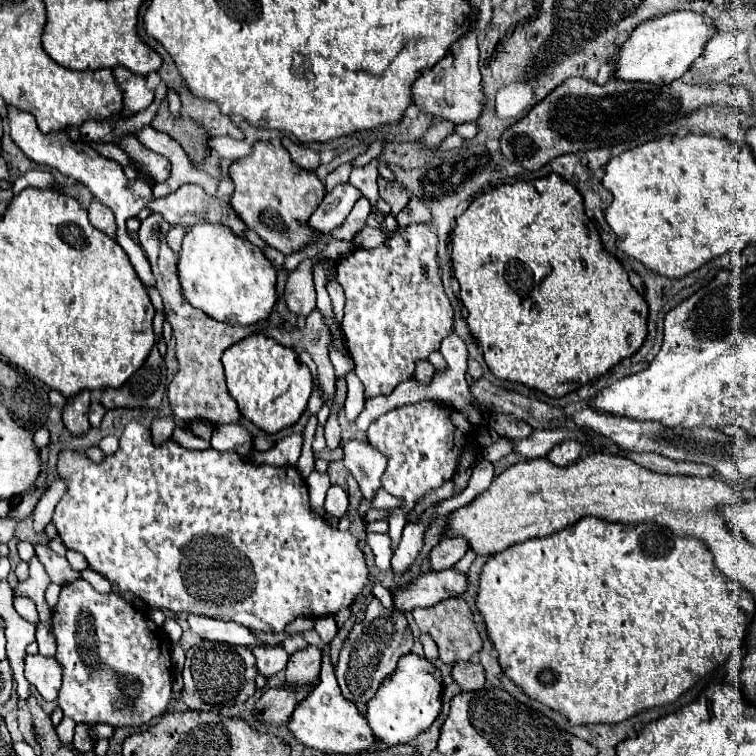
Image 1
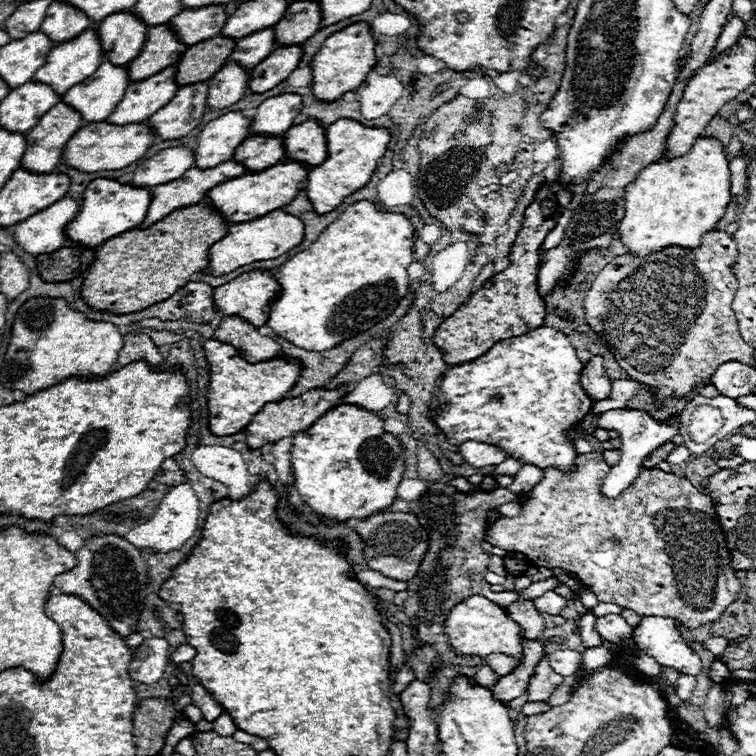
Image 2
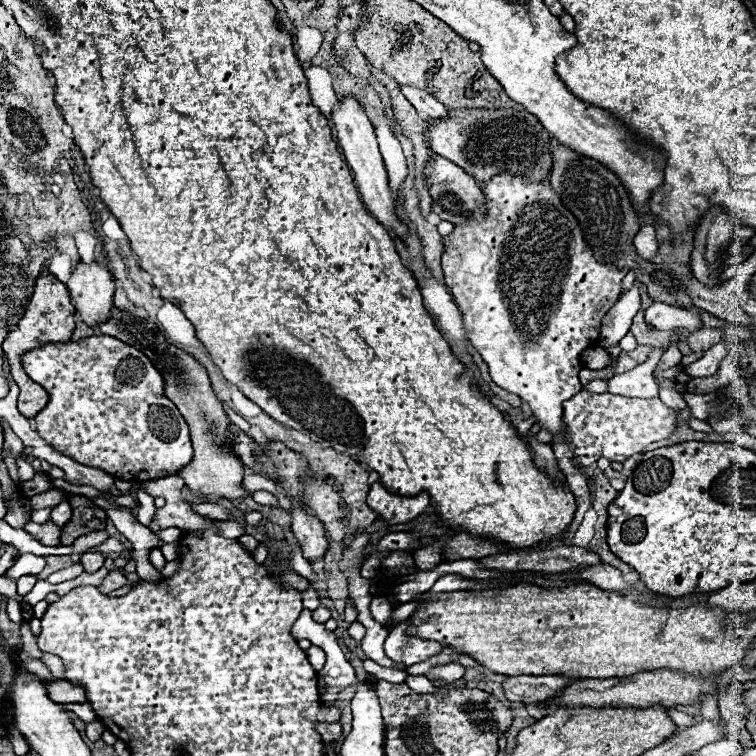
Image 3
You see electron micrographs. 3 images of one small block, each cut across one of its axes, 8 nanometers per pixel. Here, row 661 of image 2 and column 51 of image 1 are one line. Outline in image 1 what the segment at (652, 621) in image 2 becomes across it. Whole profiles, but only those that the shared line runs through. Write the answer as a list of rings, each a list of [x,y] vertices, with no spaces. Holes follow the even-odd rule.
[[[42,654],[26,656],[26,680],[36,686],[44,700],[56,700],[56,694],[62,684],[62,670],[56,658],[46,658]]]

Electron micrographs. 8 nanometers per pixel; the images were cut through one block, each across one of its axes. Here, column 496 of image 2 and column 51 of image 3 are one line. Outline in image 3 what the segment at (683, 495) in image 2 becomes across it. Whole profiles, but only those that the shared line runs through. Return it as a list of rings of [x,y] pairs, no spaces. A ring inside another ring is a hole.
[[[32,520],[26,522],[24,530],[28,530],[38,542],[46,544],[46,546],[60,546],[60,536],[62,536],[62,528],[56,526],[52,520],[44,522],[44,524],[36,524]]]

